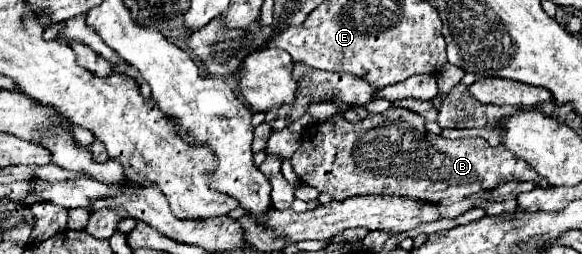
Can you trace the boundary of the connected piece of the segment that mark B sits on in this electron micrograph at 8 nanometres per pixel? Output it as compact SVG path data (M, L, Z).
M402 108L370 114L356 124L346 122L342 114L314 124L294 152L292 166L300 184L326 192L334 200L350 196L400 196L448 206L478 190L490 190L512 180L550 186L550 182L506 148L494 148L484 138L446 140L430 134L420 114Z

